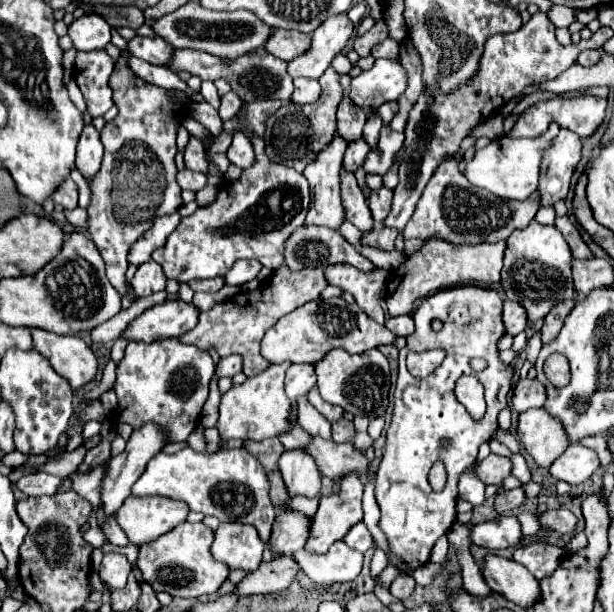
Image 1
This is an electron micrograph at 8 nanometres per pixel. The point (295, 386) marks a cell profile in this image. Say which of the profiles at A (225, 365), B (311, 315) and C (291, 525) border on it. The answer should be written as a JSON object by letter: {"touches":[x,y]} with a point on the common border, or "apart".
{"A":"apart","B":{"touches":[301,363]},"C":"apart"}

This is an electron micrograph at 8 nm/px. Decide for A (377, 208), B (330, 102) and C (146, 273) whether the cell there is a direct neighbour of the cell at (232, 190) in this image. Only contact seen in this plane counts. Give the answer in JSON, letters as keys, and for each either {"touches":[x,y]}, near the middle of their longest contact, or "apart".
{"A":"apart","B":{"touches":[278,161]},"C":{"touches":[161,267]}}

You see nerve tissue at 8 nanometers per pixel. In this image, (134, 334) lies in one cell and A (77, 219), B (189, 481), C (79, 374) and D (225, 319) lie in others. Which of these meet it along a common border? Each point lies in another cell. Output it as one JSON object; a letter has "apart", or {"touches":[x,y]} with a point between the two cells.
{"A":"apart","B":"apart","C":"apart","D":{"touches":[192,327]}}

